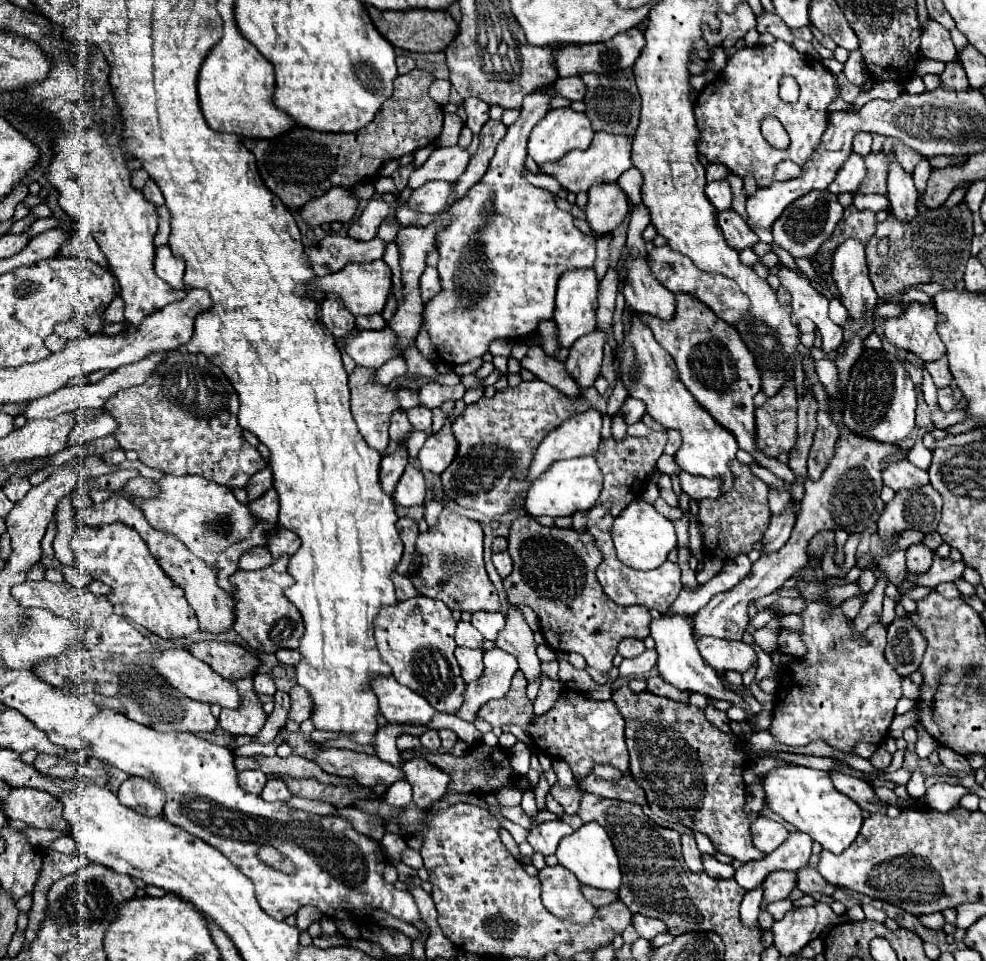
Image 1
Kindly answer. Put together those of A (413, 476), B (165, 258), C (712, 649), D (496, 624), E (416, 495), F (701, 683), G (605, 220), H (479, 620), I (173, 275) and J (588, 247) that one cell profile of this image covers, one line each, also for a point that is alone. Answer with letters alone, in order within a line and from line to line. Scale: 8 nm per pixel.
A E
B I
C
D H
F
G
J

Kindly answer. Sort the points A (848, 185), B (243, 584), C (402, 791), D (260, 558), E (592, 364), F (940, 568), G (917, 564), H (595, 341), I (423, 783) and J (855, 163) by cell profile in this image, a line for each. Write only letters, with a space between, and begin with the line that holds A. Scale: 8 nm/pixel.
A J
B
C
D
E H
F
G
I

